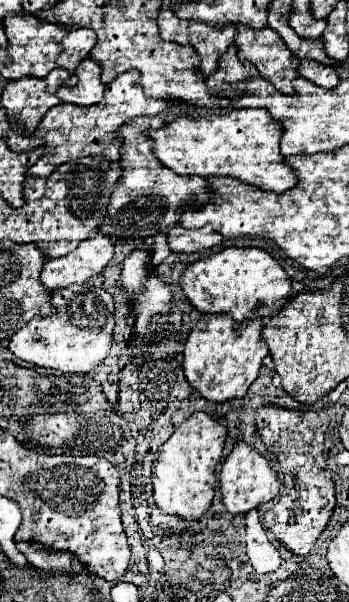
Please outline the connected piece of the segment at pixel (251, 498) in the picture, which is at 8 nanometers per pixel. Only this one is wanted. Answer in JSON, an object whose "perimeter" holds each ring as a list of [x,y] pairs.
{"perimeter":[[[238,441],[232,453],[228,455],[228,459],[224,461],[222,473],[220,473],[220,491],[224,497],[226,509],[230,513],[248,513],[260,503],[274,499],[278,495],[278,489],[280,489],[280,481],[278,481],[278,473],[272,461],[260,451],[256,451],[252,445]]]}

